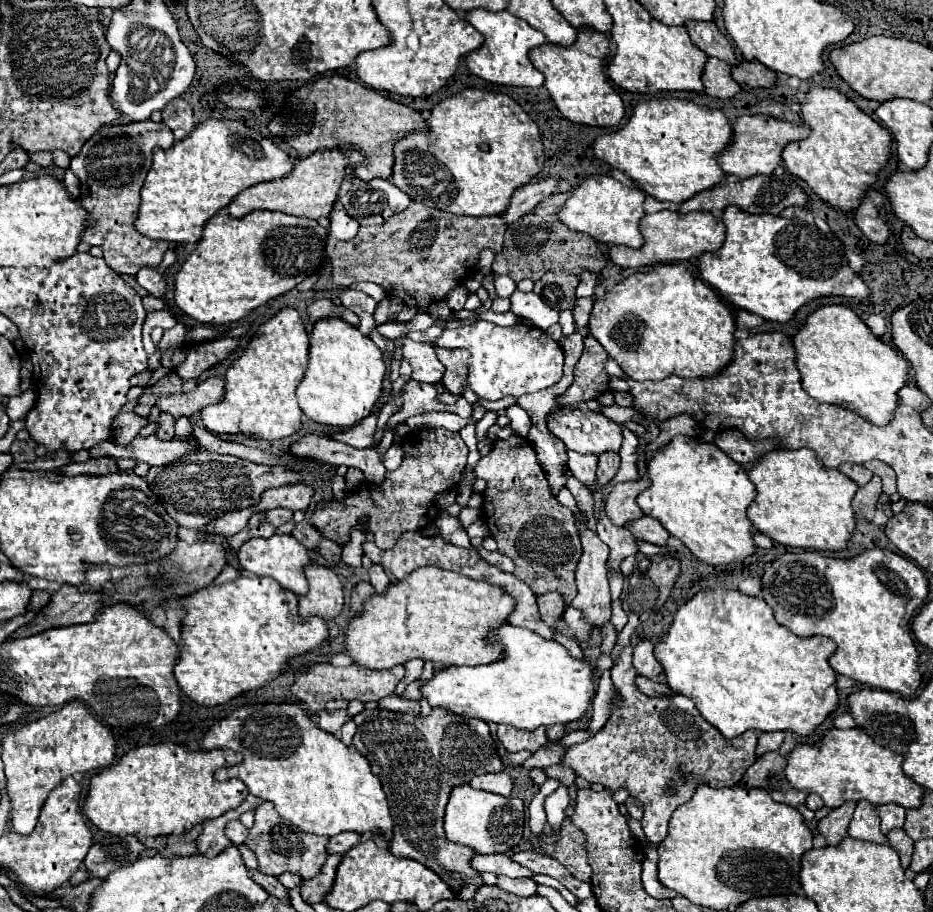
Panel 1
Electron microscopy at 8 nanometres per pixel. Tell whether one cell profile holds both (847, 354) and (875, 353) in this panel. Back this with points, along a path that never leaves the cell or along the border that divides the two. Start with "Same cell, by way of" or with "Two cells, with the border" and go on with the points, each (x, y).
Same cell, by way of (861, 359)

